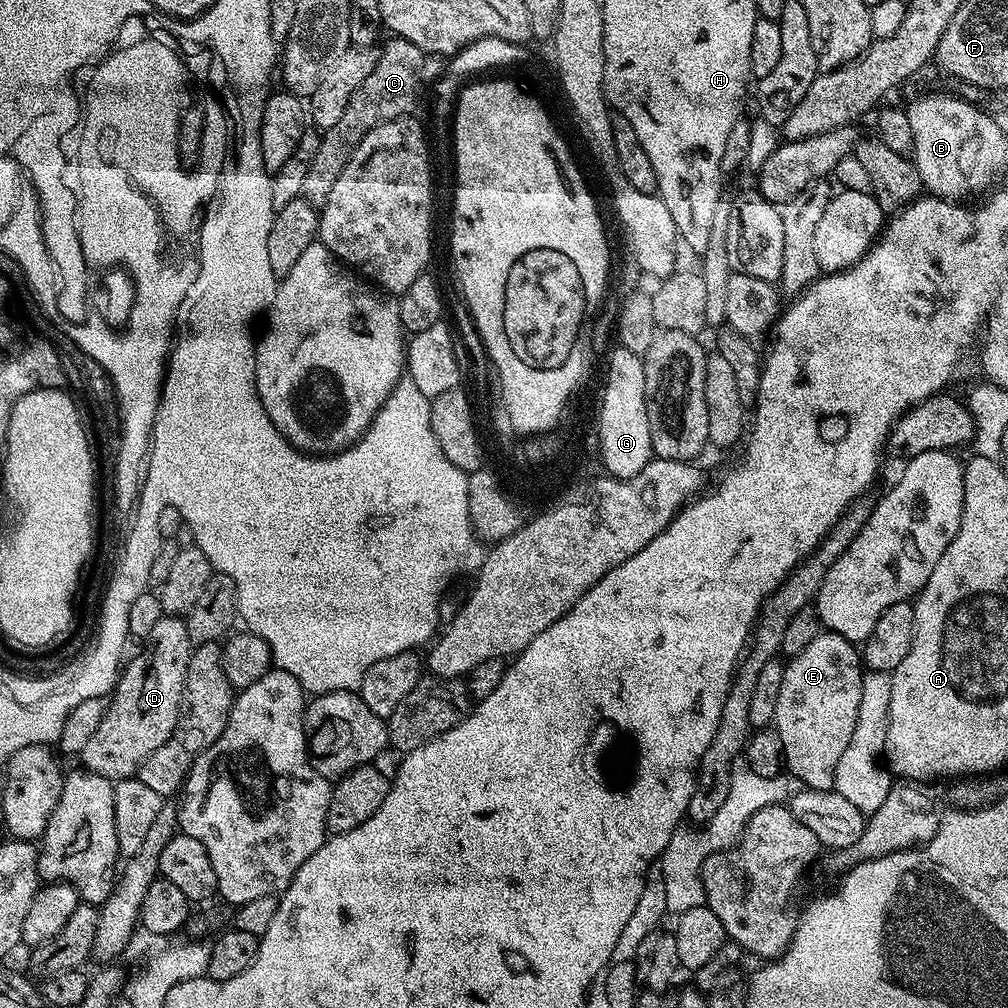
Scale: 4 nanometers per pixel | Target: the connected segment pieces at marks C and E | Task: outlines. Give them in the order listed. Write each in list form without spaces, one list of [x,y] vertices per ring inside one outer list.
[[[392,36],[384,44],[384,52],[379,53],[374,70],[370,70],[370,78],[352,92],[346,110],[334,126],[323,129],[318,146],[318,154],[314,154],[314,162],[310,162],[310,170],[306,170],[306,186],[303,198],[315,206],[323,206],[334,191],[334,182],[338,182],[338,174],[350,162],[354,150],[366,138],[371,128],[381,121],[398,120],[409,115],[408,112],[416,104],[420,96],[420,83],[424,80],[424,60],[426,53],[414,42],[401,36]]]
[[[821,630],[809,645],[784,664],[784,677],[778,693],[774,727],[782,738],[787,771],[792,771],[801,780],[804,788],[828,790],[833,787],[838,758],[842,758],[846,746],[850,746],[850,737],[853,736],[854,726],[858,722],[863,681],[862,656],[857,645],[831,630]]]

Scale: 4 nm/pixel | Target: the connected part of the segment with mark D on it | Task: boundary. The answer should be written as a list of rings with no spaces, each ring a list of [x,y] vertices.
[[[164,614],[158,622],[154,622],[154,630],[150,630],[147,643],[141,647],[139,654],[123,665],[116,687],[110,693],[105,717],[82,753],[83,767],[87,771],[113,782],[127,780],[135,777],[142,762],[146,762],[146,758],[153,756],[167,742],[175,730],[175,720],[178,718],[182,702],[183,683],[190,679],[190,658],[193,649],[187,623],[181,617]]]

